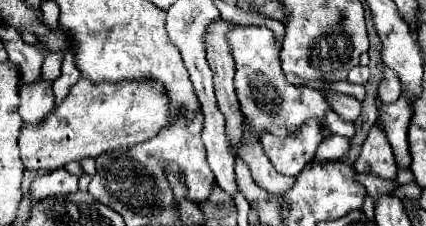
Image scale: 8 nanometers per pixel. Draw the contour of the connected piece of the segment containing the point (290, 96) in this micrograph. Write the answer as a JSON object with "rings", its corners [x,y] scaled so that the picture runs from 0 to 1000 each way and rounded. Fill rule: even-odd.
{"rings":[[[554,115],[545,142],[535,142],[535,195],[545,212],[545,248],[554,265],[554,407],[563,434],[568,504],[582,540],[577,566],[577,611],[596,602],[610,611],[615,593],[638,593],[638,602],[695,602],[704,558],[723,522],[742,522],[761,619],[779,602],[770,575],[761,522],[765,496],[775,496],[775,460],[765,451],[765,425],[756,398],[723,389],[723,381],[690,381],[671,363],[667,319],[657,301],[657,177],[653,159],[629,133],[629,124],[606,124],[606,115]]]}

